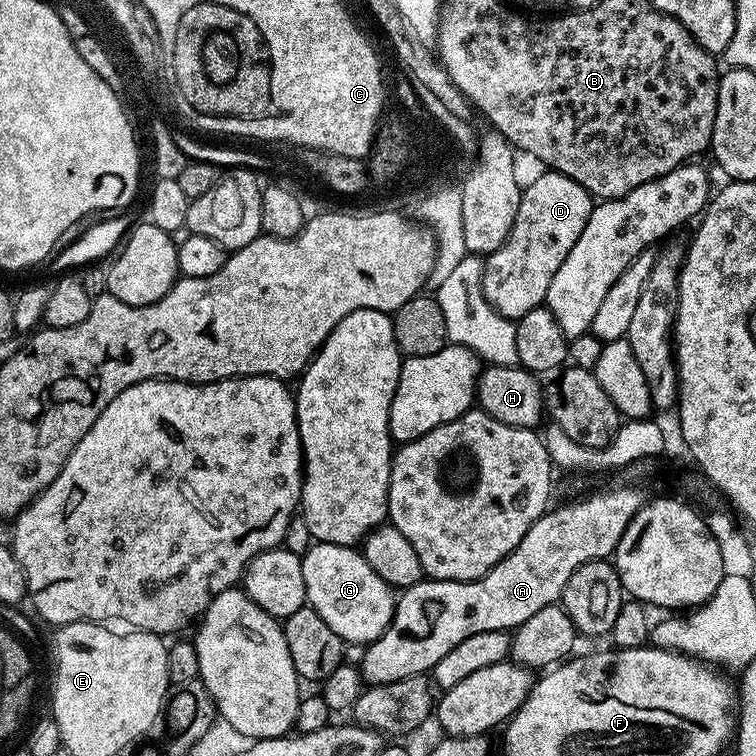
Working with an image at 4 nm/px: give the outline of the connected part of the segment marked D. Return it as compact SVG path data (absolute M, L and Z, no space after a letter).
M544 170L541 173L541 176L534 177L521 191L518 214L507 239L484 260L483 293L496 312L513 322L547 301L550 281L582 234L582 229L586 226L594 207L594 197L581 184L574 182L574 178L551 170Z

